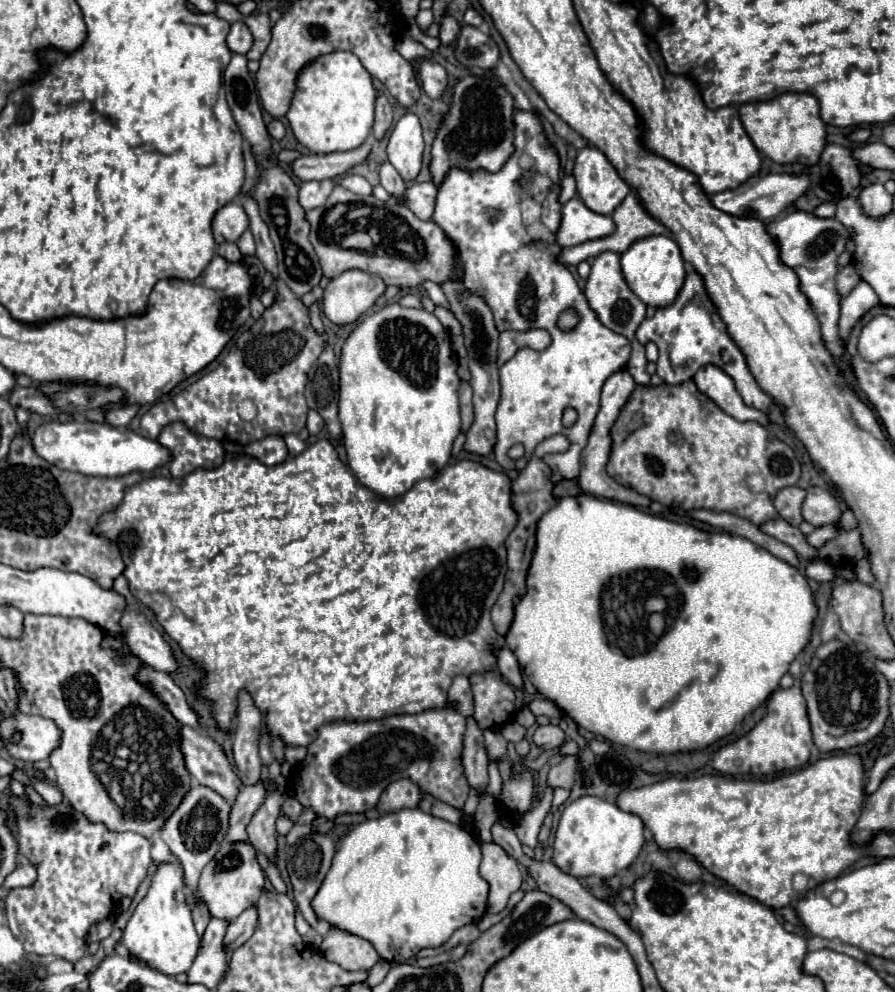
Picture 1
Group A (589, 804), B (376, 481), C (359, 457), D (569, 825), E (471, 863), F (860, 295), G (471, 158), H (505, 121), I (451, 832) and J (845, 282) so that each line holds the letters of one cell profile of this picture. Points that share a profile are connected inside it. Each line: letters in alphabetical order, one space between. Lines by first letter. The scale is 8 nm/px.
A D
B C
E I
F
G H
J

